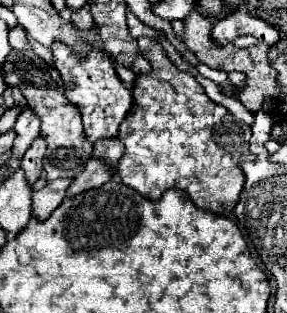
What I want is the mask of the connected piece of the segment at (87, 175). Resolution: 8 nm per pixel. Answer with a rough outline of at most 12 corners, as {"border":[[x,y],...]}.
{"border":[[90,159],[66,197],[98,189],[112,179],[102,159]]}

